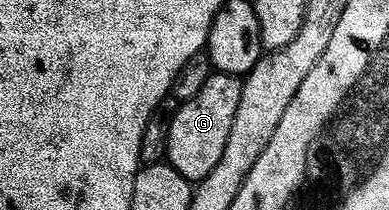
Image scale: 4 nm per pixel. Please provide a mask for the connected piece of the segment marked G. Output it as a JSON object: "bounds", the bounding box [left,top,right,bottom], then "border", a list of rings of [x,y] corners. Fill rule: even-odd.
{"bounds":[164,72,243,184],"border":[[[212,72],[208,80],[204,80],[200,92],[181,102],[172,116],[164,158],[169,166],[176,168],[176,172],[180,172],[180,176],[187,178],[191,184],[197,184],[208,176],[208,172],[212,172],[212,168],[224,154],[232,120],[239,107],[242,84],[243,79],[239,75]]]}

